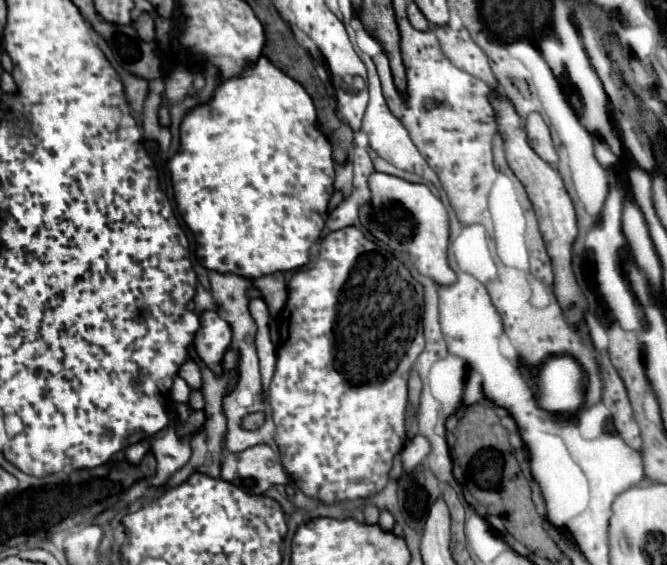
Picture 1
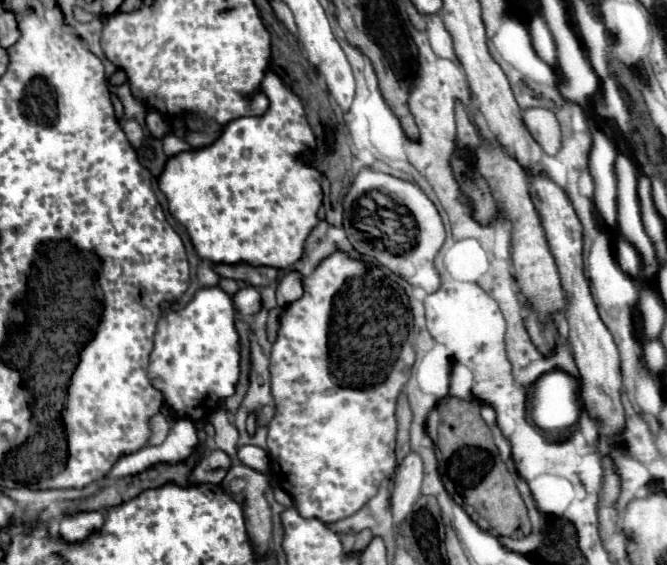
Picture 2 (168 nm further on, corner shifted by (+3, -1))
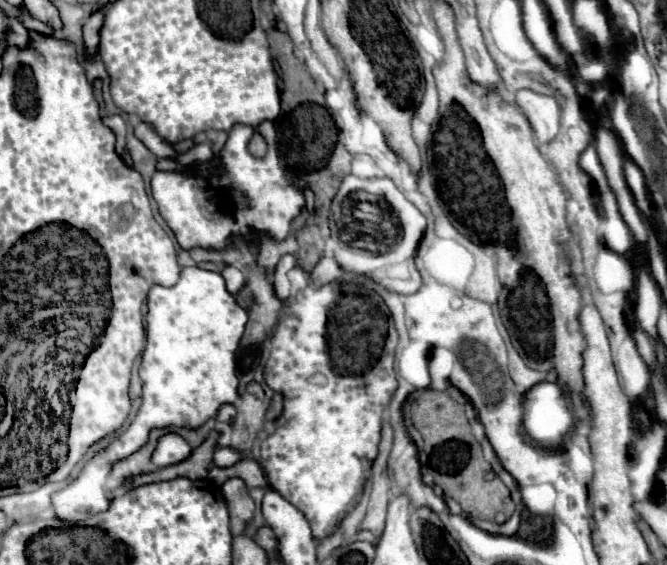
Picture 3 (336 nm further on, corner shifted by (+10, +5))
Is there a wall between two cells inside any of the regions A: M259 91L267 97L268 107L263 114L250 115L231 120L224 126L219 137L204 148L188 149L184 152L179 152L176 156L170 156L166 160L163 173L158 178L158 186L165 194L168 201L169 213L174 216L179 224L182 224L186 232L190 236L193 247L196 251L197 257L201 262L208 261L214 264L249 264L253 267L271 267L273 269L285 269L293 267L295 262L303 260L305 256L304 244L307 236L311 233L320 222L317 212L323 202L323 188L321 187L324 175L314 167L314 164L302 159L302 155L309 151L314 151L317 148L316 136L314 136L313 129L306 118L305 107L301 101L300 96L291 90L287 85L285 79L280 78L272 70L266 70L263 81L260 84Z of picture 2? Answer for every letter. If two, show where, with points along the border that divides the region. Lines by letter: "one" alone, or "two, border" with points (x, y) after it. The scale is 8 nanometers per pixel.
A: one

